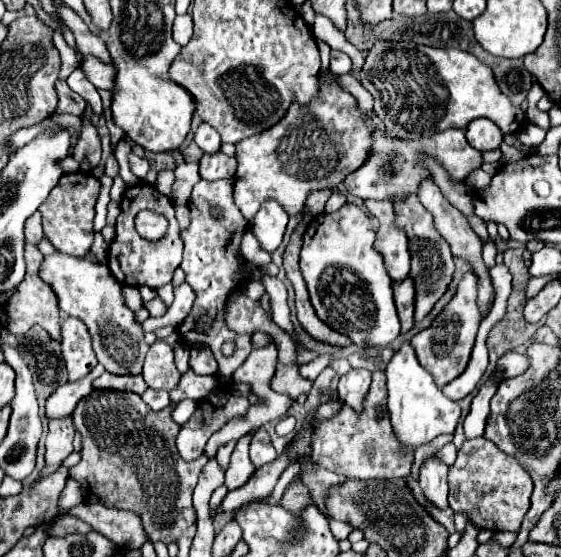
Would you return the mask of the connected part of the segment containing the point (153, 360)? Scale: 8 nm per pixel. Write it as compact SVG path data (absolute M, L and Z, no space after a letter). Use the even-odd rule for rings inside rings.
M155 342L149 348L149 354L143 364L143 378L149 384L149 388L153 388L153 390L169 392L169 390L177 388L181 374L175 368L171 346L167 346L163 342Z

